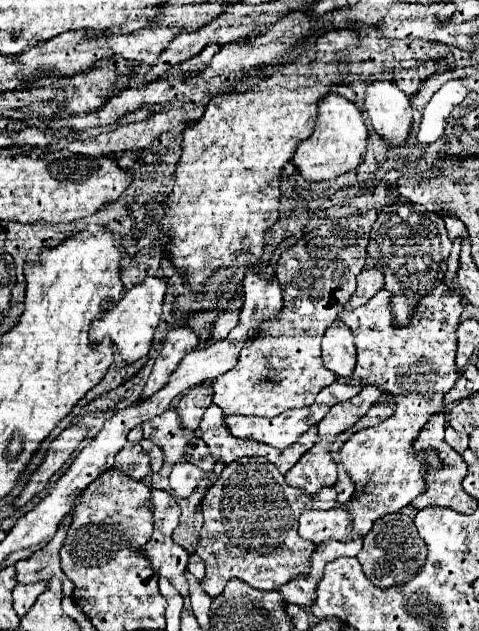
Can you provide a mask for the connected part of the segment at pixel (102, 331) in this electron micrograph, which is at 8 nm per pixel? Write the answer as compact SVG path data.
M147 277L143 283L125 291L125 295L117 303L109 301L109 305L103 309L103 313L93 321L89 339L93 343L99 343L103 337L109 337L119 347L119 353L121 353L123 361L127 361L127 363L133 363L139 357L145 357L153 343L155 327L161 319L165 287L167 287L165 277Z

